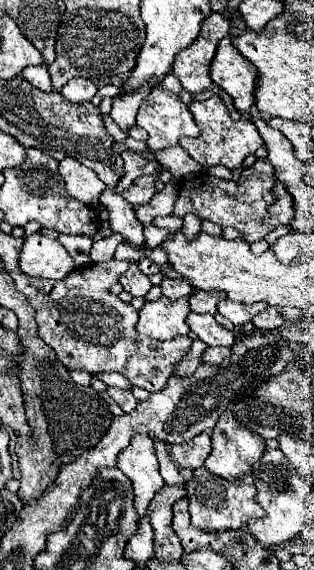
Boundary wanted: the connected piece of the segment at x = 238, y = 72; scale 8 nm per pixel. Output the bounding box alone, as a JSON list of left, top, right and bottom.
[210,37,256,113]

